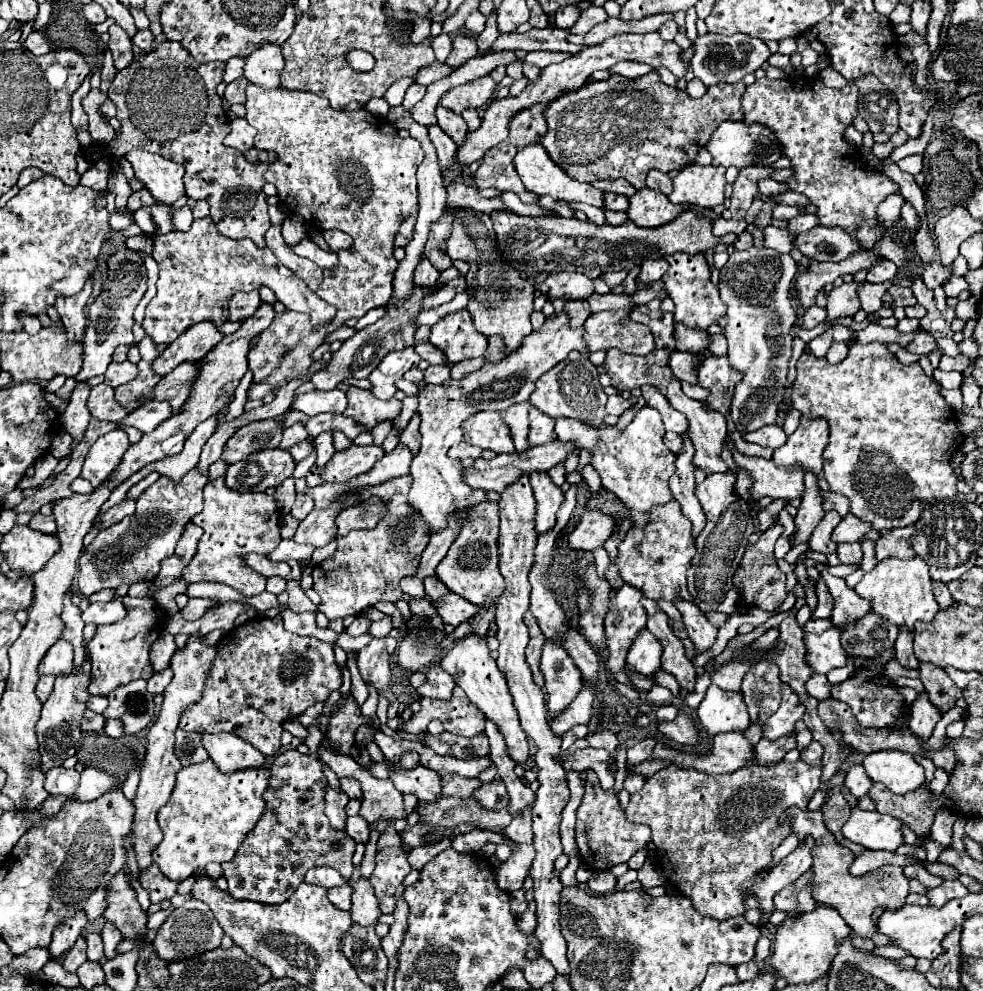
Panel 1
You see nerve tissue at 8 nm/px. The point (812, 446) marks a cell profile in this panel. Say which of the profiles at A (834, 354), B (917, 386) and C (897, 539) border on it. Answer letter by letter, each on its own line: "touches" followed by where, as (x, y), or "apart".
A: apart
B: touches (827, 433)
C: apart

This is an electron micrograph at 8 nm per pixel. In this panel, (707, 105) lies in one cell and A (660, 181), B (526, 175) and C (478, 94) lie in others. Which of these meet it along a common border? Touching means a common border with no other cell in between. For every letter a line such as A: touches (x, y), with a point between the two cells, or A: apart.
A: touches (651, 170)
B: touches (565, 170)
C: apart

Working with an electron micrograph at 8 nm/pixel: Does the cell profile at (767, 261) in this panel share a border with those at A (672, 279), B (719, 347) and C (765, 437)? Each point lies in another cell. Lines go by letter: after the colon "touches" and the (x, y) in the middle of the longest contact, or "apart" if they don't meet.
A: touches (722, 301)
B: touches (727, 343)
C: touches (759, 428)

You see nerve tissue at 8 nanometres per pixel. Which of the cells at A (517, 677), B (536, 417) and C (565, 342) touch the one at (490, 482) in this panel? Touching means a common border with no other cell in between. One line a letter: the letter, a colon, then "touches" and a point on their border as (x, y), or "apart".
A: touches (516, 481)
B: touches (544, 443)
C: touches (470, 485)

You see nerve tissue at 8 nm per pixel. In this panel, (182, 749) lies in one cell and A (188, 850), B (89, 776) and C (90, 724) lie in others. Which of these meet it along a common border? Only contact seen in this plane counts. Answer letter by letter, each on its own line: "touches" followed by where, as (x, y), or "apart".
A: touches (195, 763)
B: apart
C: apart

